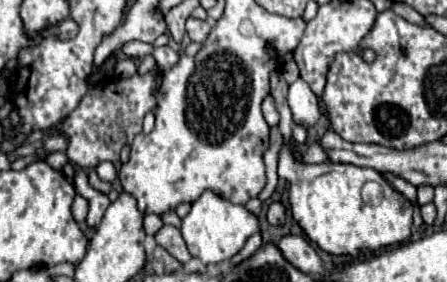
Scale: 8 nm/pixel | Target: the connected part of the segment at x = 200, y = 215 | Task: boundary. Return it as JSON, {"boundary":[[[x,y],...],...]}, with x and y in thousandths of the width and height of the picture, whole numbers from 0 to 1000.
{"boundary":[[[461,677],[430,720],[425,755],[407,777],[403,826],[416,855],[425,904],[443,911],[456,940],[470,940],[492,933],[501,918],[519,918],[546,876],[550,848],[577,826],[577,812],[577,770],[559,755],[546,727],[497,713],[483,684]]]}

